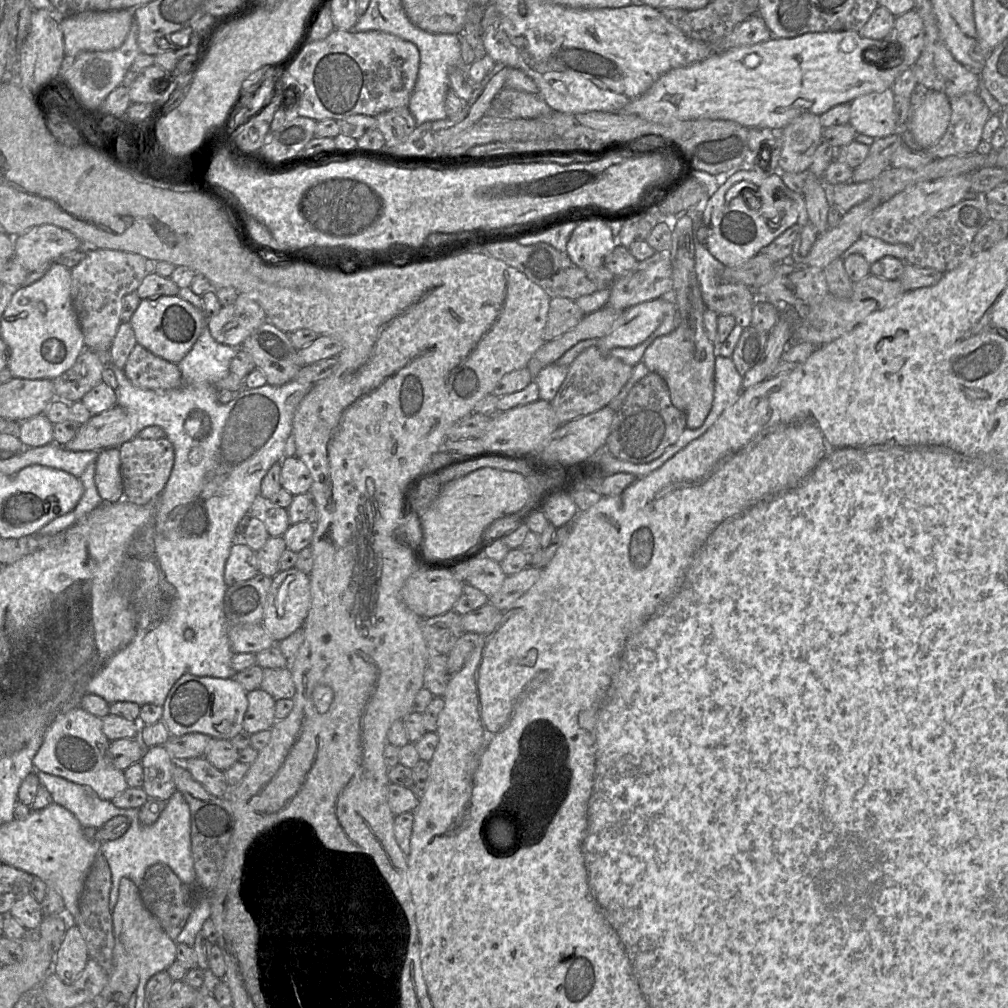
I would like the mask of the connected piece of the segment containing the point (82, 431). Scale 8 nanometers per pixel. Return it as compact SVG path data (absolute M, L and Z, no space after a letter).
M115 405L80 425L75 437L61 445L70 451L100 451L106 448L119 447L120 436L127 428L125 411Z

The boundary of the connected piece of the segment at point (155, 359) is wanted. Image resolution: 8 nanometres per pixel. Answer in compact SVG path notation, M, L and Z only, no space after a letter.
M136 343L123 368L136 387L149 390L171 390L182 385L181 371L176 363L163 359Z

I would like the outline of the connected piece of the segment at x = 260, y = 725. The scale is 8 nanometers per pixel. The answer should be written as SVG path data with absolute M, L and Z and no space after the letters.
M262 689L247 693L248 709L244 716L243 729L249 734L269 730L276 722L276 700Z

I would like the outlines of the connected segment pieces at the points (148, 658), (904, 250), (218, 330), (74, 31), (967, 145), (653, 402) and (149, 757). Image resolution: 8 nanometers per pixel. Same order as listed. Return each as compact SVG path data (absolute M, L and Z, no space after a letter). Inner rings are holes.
M214 369L209 377L214 381L211 385L215 390L211 390L209 399L202 398L202 405L209 413L192 411L186 420L187 433L179 435L177 440L172 438L174 464L165 488L154 500L154 518L131 542L114 579L114 591L135 619L136 635L129 645L112 656L87 686L87 692L102 697L109 704L124 701L139 706L163 706L171 687L184 674L223 679L234 678L236 674L223 610L228 587L224 581L225 564L231 546L236 543L241 520L259 515L261 506L267 503L268 499L260 495L261 481L270 467L285 457L284 446L292 434L294 413L314 383L292 380L281 386L268 383L252 389L244 386L231 401L222 404L217 397L217 373ZM196 413L205 417L205 431L191 429L188 424Z
M862 235L841 256L844 260L849 255L857 253L862 255L869 264L876 262L884 256L894 256L906 262L909 246L906 244L890 244L880 238Z
M239 293L233 304L222 307L217 315L207 319L207 327L217 342L239 348L264 322L266 315L261 306L248 295Z
M129 10L86 11L66 16L60 28L65 55L75 57L85 51L112 51L126 40L133 13Z
M966 93L951 97L949 101L951 105L951 117L945 133L933 146L923 149L933 158L944 158L975 152L982 140L983 127L991 115L989 107L977 93Z
M649 372L631 388L616 412L606 449L623 461L634 464L651 462L673 445L686 428L686 416L672 404L665 380L659 374Z
M163 746L145 748L141 759L144 772L142 788L149 798L168 801L177 790L172 777L174 763Z

